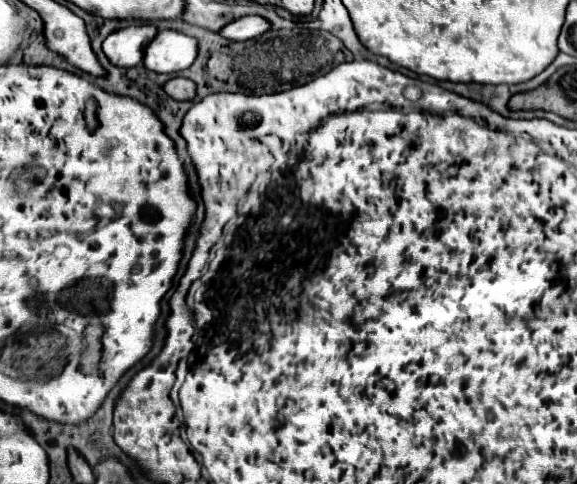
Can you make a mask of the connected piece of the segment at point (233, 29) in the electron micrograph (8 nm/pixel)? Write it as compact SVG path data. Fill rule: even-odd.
M246 16L246 18L238 18L234 22L230 22L226 28L222 28L220 36L226 36L226 40L234 40L234 42L244 42L250 40L254 36L264 34L270 28L270 22L262 16Z

